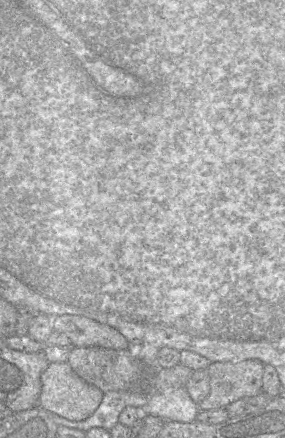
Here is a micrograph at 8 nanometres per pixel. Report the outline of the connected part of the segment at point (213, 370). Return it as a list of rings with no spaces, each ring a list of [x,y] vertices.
[[[258,360],[212,362],[208,368],[210,392],[199,404],[199,410],[214,410],[257,395],[262,390],[265,365]]]

